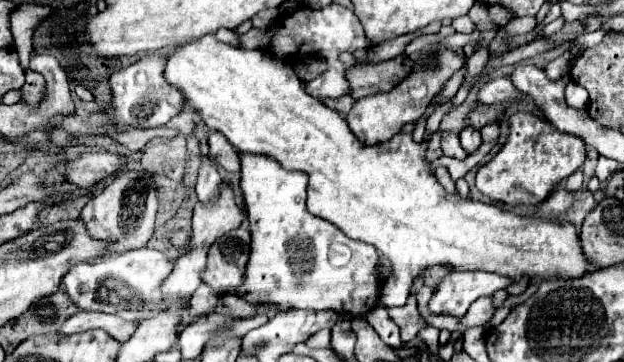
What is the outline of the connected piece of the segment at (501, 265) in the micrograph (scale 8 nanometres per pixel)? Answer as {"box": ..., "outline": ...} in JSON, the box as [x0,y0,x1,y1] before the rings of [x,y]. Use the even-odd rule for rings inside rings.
{"box":[165,35,591,307],"outline":[[[205,35],[197,41],[189,41],[185,45],[177,45],[169,55],[167,55],[167,63],[165,63],[165,81],[169,81],[169,85],[173,85],[175,89],[179,89],[185,97],[185,105],[193,107],[201,121],[213,129],[213,131],[219,131],[223,133],[233,147],[237,147],[241,153],[261,153],[261,155],[269,155],[277,161],[281,161],[281,165],[285,169],[299,169],[299,171],[305,171],[309,175],[309,193],[307,193],[307,209],[309,213],[317,215],[317,217],[323,217],[327,221],[331,221],[333,225],[337,225],[339,229],[343,229],[351,239],[357,239],[357,241],[363,241],[363,243],[369,243],[373,245],[381,255],[385,255],[389,261],[391,261],[391,267],[393,267],[393,273],[391,277],[385,281],[383,289],[381,289],[381,303],[385,307],[397,307],[397,305],[405,305],[407,297],[409,297],[409,291],[411,291],[411,285],[413,285],[413,279],[423,273],[427,267],[433,267],[433,265],[449,265],[457,271],[463,271],[463,269],[485,269],[485,271],[495,271],[499,275],[507,275],[511,277],[513,281],[519,281],[523,275],[527,277],[541,277],[541,279],[549,279],[549,277],[555,277],[555,275],[561,275],[561,277],[581,277],[585,275],[591,267],[589,263],[585,261],[583,253],[581,253],[581,245],[579,245],[579,237],[575,233],[575,227],[567,221],[537,221],[537,219],[527,219],[527,217],[519,217],[519,215],[513,215],[513,213],[507,213],[499,207],[493,207],[493,205],[487,205],[487,203],[481,203],[481,201],[473,201],[473,199],[461,199],[457,193],[455,195],[445,195],[443,187],[437,183],[435,175],[427,169],[427,163],[425,163],[425,149],[427,149],[427,143],[421,145],[421,143],[415,143],[411,139],[411,135],[407,133],[397,133],[391,141],[387,143],[381,143],[381,145],[363,145],[349,129],[347,129],[347,121],[341,117],[339,111],[327,107],[323,101],[311,97],[305,87],[301,87],[301,79],[297,77],[297,73],[293,71],[291,65],[287,65],[285,61],[279,61],[275,59],[271,53],[267,51],[249,51],[249,49],[241,49],[241,47],[233,47],[233,45],[227,45],[227,43],[221,43],[215,39],[215,35]]]}

